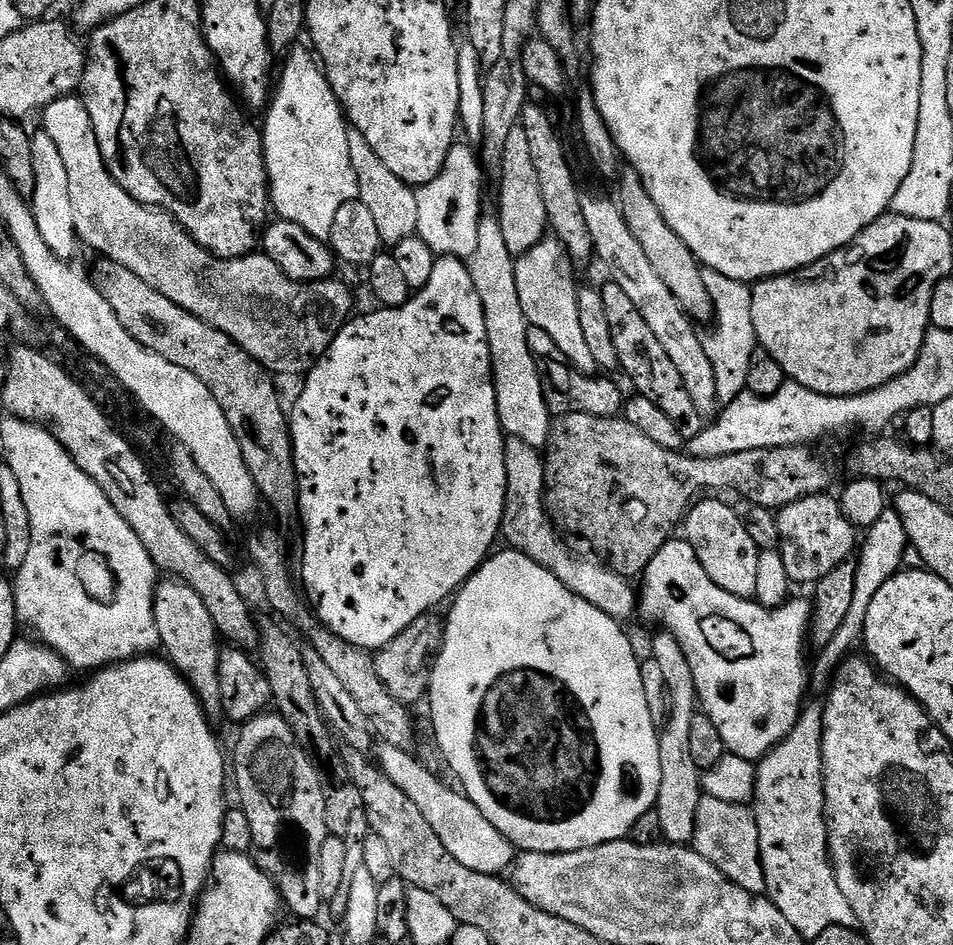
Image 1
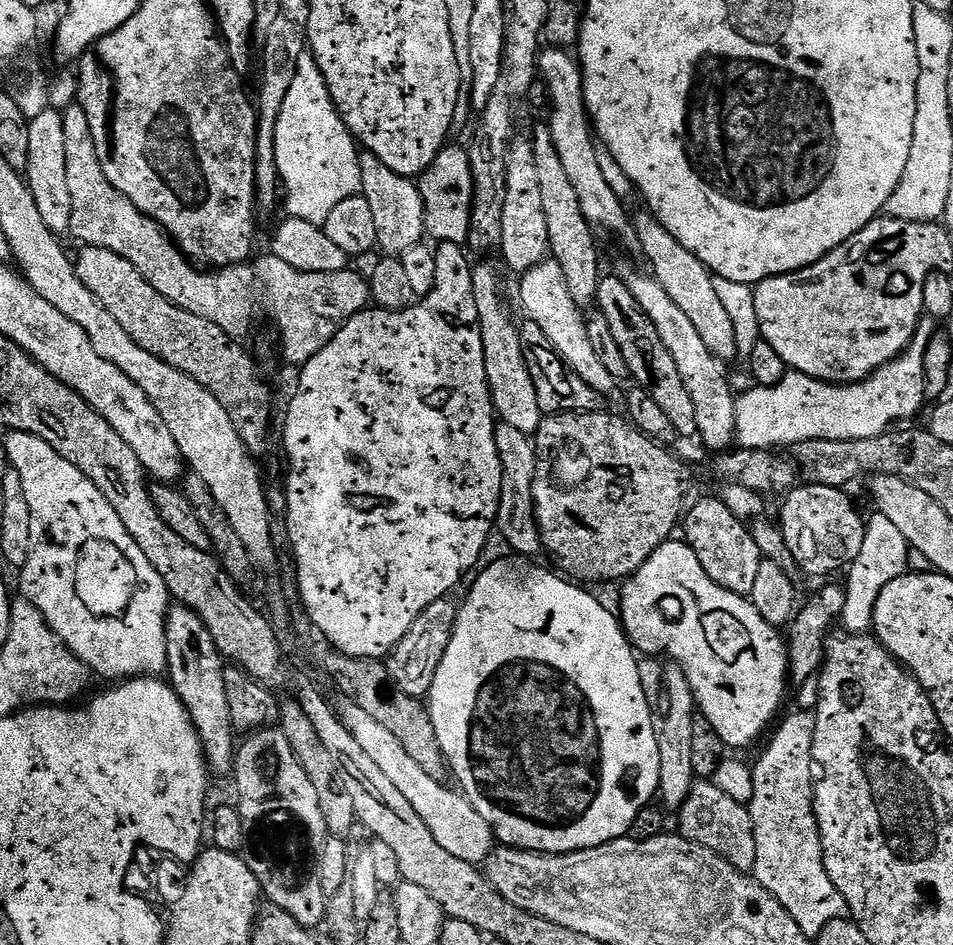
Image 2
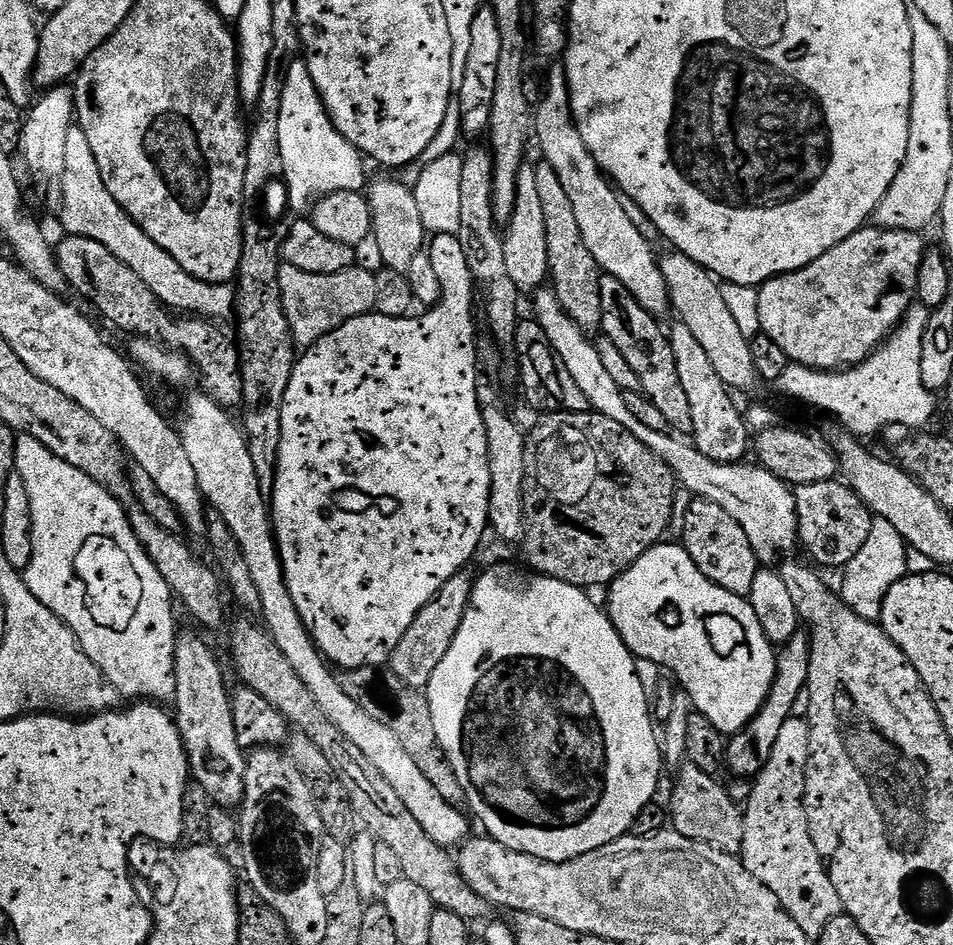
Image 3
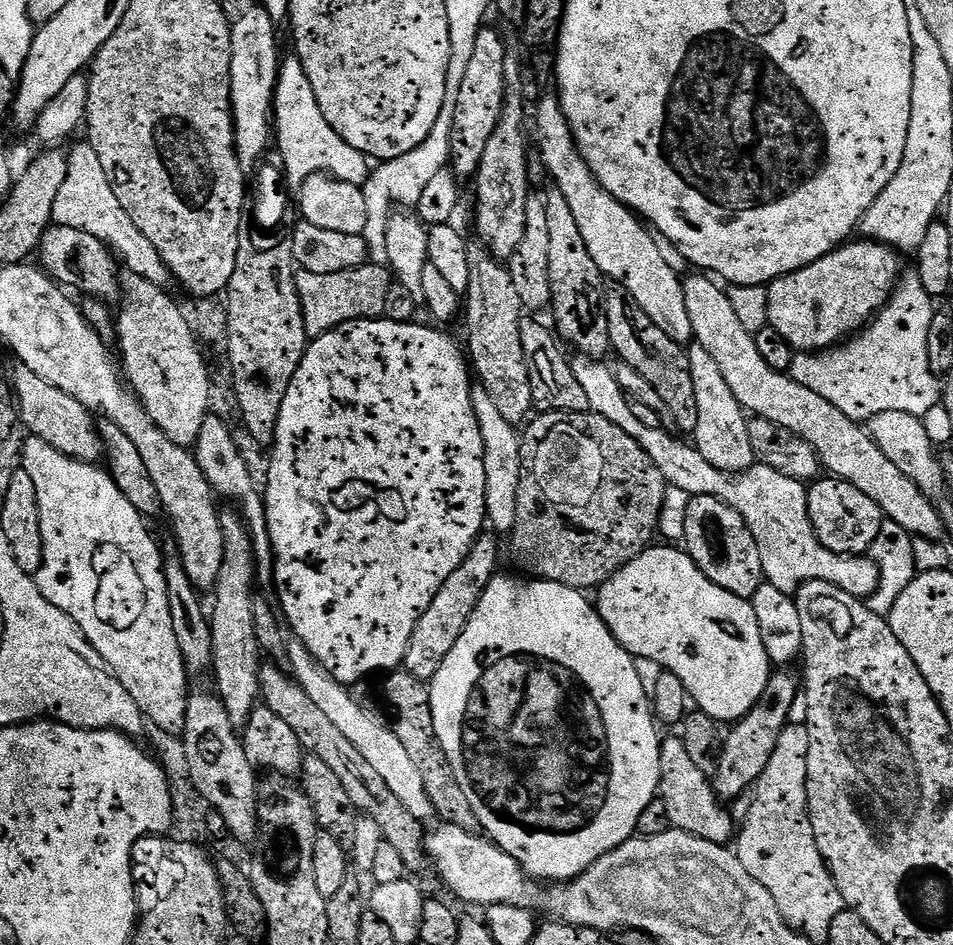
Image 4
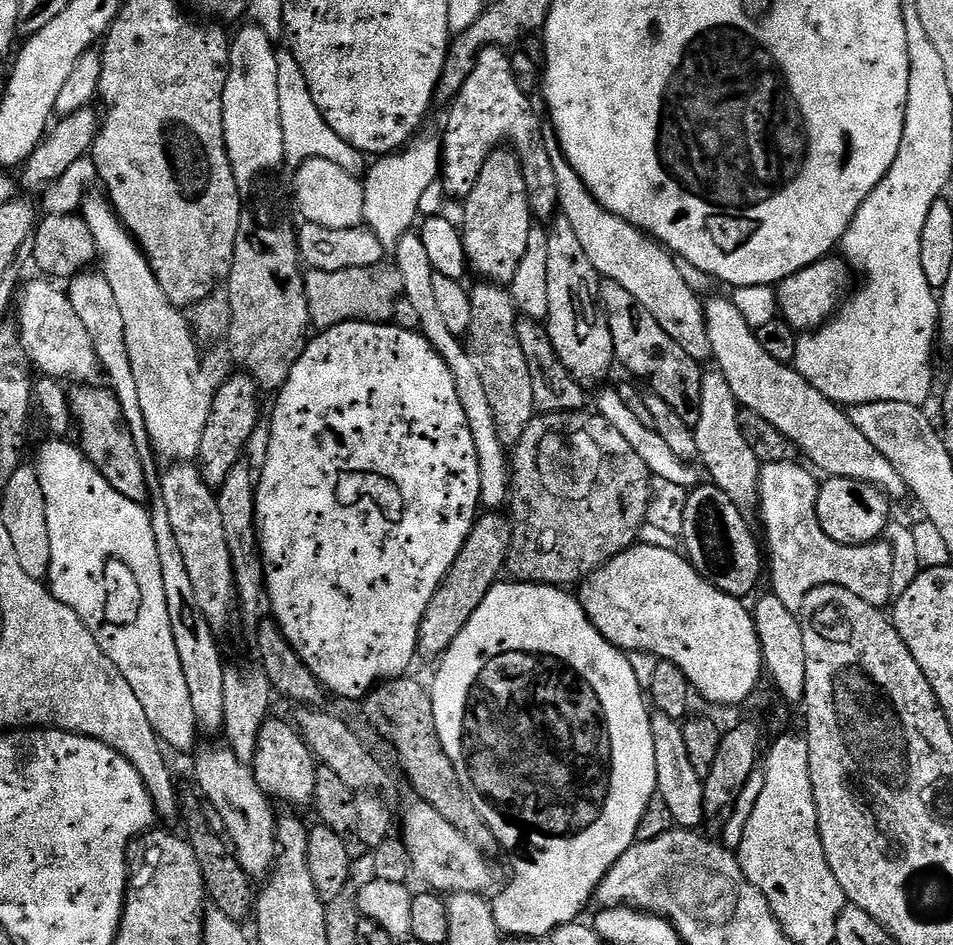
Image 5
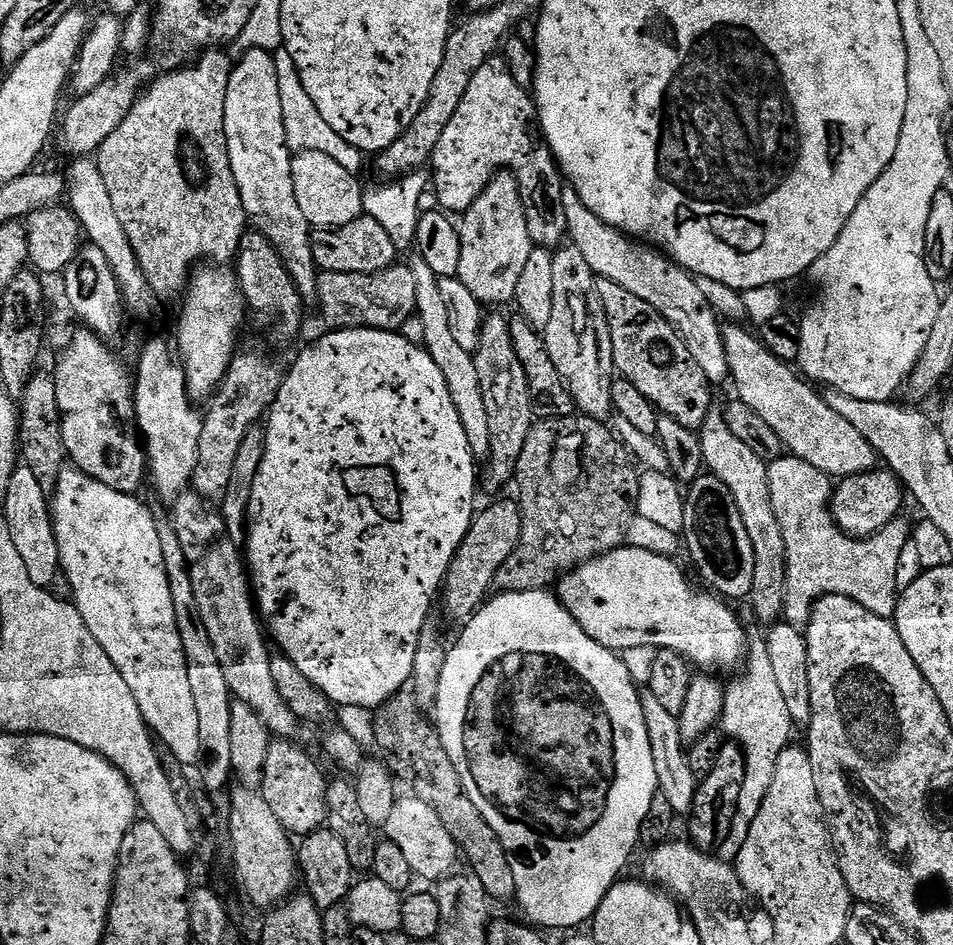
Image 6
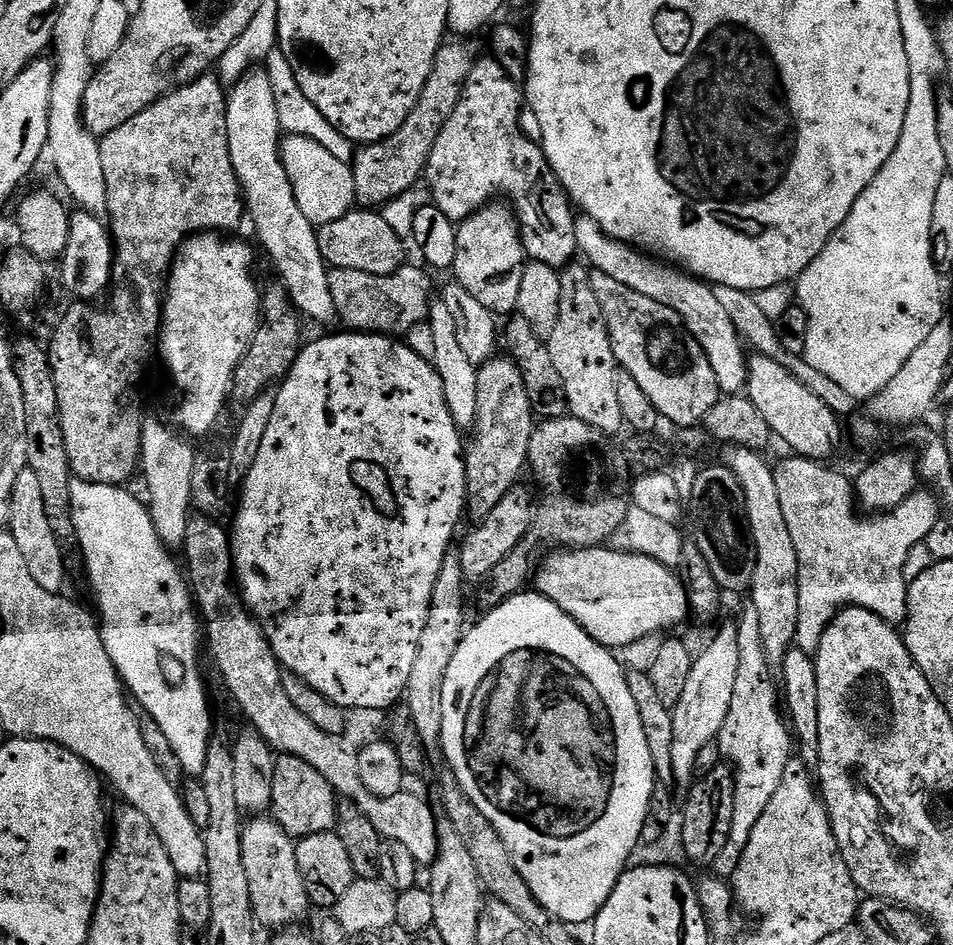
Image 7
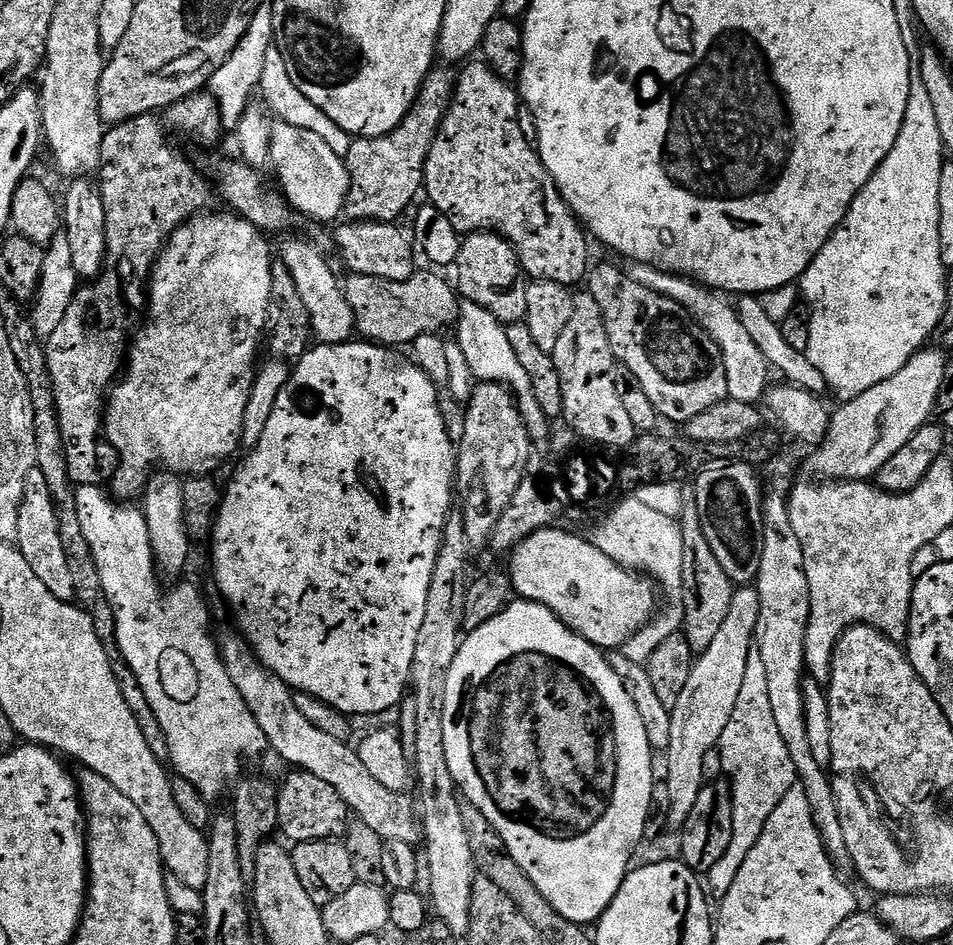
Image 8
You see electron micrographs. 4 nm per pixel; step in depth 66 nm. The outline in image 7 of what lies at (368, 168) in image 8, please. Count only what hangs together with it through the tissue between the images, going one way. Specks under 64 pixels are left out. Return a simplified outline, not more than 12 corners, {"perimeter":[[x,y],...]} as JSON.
{"perimeter":[[441,44],[406,122],[355,149],[356,204],[379,209],[421,183],[481,55]]}

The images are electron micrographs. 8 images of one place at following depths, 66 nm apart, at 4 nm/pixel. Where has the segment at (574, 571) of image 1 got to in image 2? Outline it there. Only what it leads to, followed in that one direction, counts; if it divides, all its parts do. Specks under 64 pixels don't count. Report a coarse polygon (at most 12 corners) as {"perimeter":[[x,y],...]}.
{"perimeter":[[496,426],[501,494],[495,527],[517,552],[542,552],[534,514],[536,446]]}

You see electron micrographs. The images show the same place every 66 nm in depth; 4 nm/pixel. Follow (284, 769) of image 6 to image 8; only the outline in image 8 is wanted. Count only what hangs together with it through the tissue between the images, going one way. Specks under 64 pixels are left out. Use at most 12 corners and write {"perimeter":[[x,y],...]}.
{"perimeter":[[292,770],[276,794],[279,835],[334,840],[350,813],[334,786]]}

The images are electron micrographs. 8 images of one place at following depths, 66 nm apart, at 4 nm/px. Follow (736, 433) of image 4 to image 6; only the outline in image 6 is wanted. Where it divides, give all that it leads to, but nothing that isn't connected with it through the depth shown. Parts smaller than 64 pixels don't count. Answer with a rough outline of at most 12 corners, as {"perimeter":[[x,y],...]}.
{"perimeter":[[713,410],[704,468],[726,482],[754,545],[756,619],[784,615],[786,538],[768,464]]}

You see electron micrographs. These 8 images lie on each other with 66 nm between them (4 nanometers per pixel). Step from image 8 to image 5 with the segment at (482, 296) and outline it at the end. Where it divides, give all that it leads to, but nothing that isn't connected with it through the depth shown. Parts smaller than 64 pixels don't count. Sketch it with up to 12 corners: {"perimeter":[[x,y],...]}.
{"perimeter":[[490,153],[463,197],[471,271],[511,285],[534,226],[524,168]]}

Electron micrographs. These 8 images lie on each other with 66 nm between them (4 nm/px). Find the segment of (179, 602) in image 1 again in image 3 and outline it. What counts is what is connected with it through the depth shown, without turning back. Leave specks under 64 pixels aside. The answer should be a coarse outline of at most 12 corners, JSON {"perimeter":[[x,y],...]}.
{"perimeter":[[176,637],[174,719],[191,779],[244,802],[248,762],[211,646]]}

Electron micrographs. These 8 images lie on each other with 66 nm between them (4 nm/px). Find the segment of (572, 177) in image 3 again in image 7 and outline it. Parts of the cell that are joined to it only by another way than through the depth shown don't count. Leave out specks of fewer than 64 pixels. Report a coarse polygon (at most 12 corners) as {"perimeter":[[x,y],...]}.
{"perimeter":[[576,217],[595,271],[670,306],[721,393],[745,391],[746,344],[713,285]]}

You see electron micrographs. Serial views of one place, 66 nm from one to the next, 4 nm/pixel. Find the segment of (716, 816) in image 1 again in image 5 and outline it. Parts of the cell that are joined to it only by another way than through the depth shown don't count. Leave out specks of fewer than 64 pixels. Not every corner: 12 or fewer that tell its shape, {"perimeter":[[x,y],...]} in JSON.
{"perimeter":[[653,711],[657,793],[677,829],[704,823],[681,721]]}

